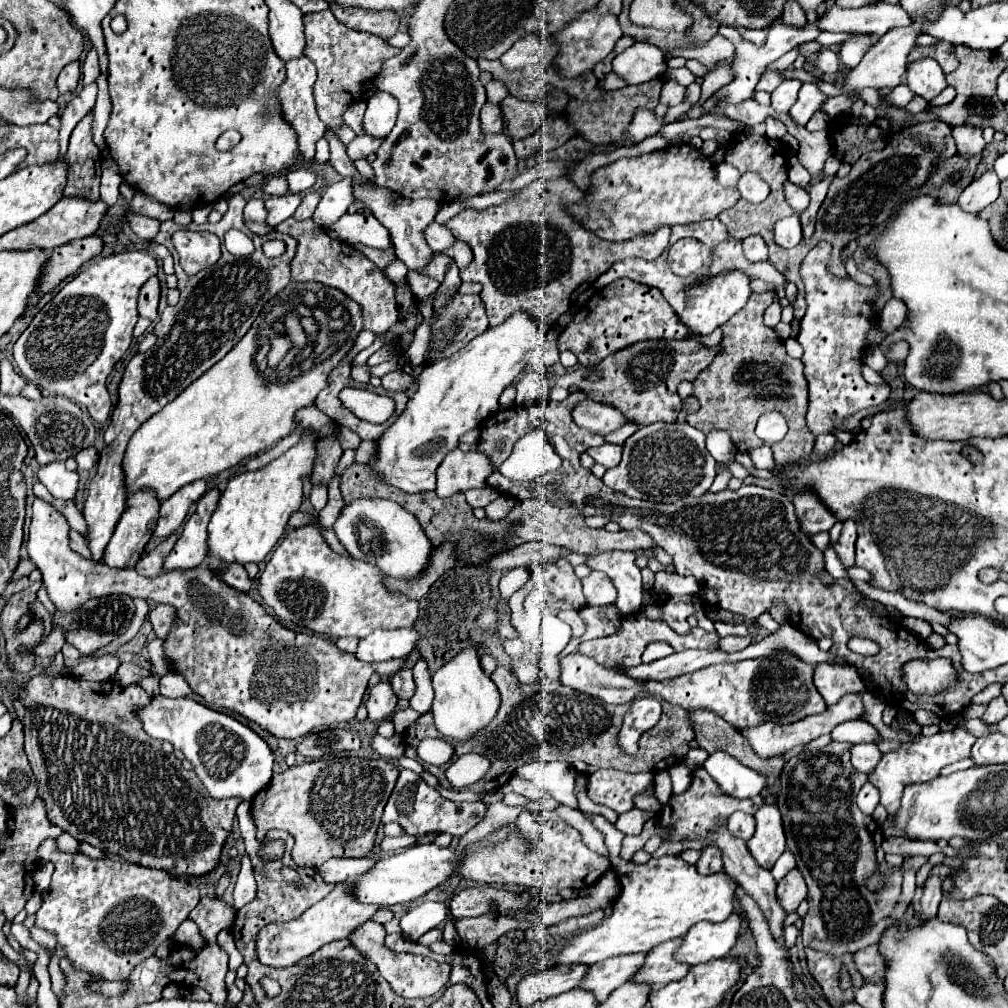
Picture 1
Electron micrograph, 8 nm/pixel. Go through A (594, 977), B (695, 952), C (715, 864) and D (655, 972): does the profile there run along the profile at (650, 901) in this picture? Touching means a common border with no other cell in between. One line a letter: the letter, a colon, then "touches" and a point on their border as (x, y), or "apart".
A: touches (616, 956)
B: touches (706, 921)
C: touches (706, 874)
D: touches (663, 942)

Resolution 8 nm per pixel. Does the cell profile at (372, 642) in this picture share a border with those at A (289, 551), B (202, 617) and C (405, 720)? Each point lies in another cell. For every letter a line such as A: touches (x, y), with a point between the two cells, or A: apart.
A: touches (392, 629)
B: touches (377, 661)
C: apart

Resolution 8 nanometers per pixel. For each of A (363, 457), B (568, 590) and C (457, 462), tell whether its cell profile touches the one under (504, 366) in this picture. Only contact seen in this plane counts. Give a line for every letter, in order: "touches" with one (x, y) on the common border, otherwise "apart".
A: touches (376, 453)
B: apart
C: touches (439, 465)

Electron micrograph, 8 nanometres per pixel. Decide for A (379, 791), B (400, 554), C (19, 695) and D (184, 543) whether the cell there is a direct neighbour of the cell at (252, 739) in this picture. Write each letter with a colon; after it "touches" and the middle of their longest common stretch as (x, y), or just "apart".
A: touches (264, 788)
B: apart
C: touches (212, 795)
D: apart

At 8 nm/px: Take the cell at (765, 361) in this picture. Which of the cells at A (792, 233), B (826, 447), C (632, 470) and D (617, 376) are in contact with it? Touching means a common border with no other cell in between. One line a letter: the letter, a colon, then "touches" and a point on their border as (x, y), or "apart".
A: apart
B: touches (813, 447)
C: touches (695, 427)
D: touches (709, 363)

